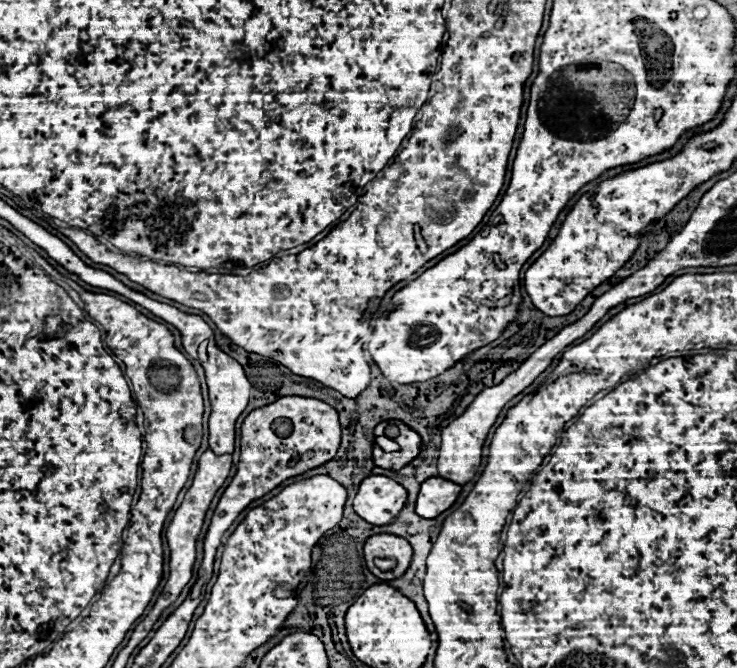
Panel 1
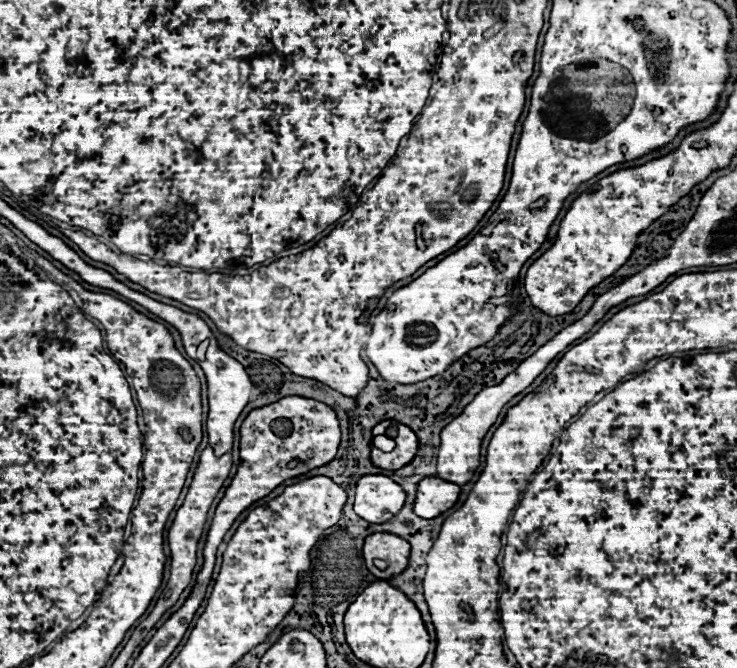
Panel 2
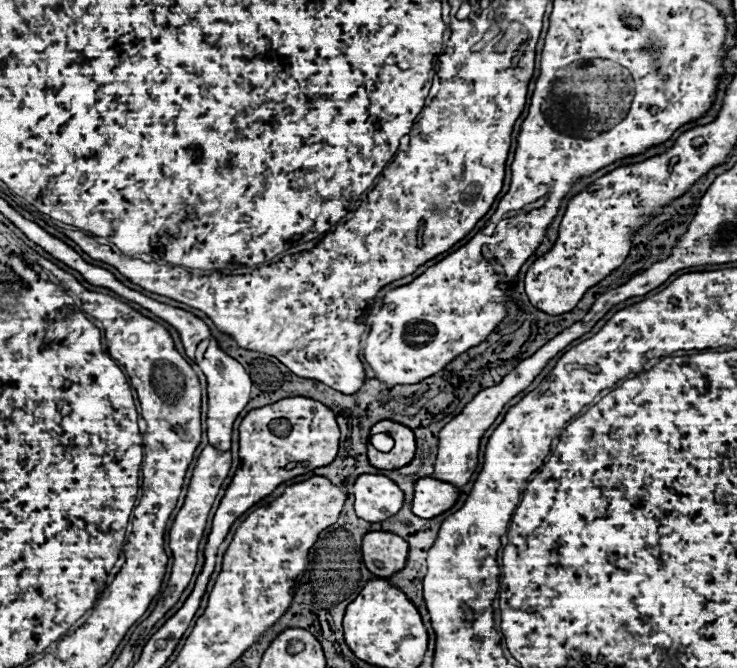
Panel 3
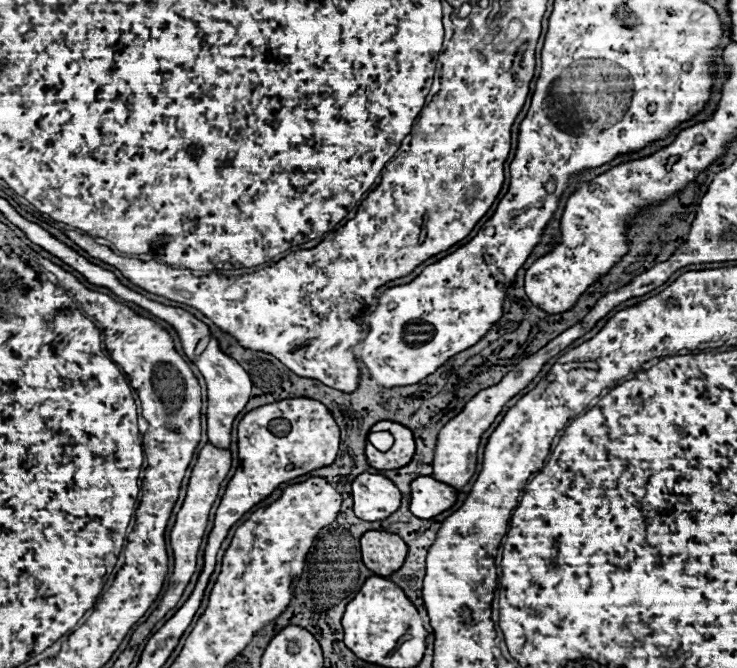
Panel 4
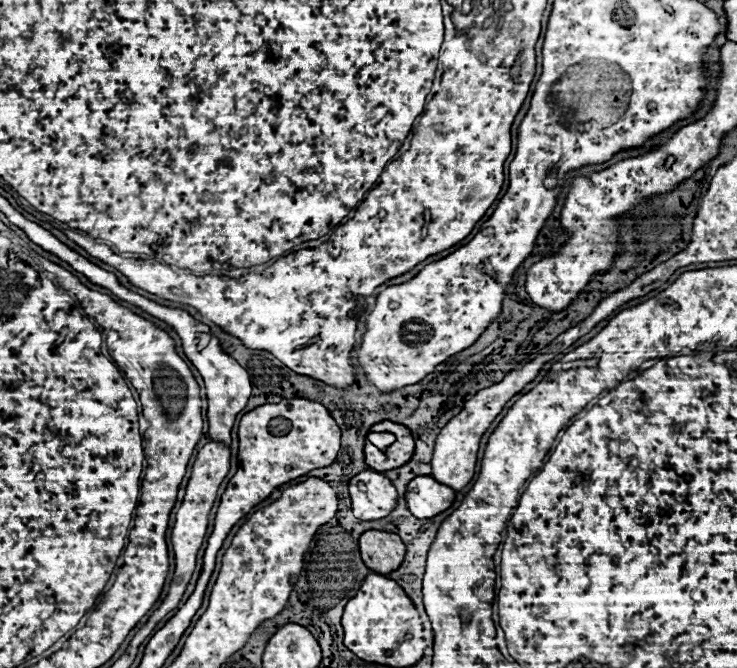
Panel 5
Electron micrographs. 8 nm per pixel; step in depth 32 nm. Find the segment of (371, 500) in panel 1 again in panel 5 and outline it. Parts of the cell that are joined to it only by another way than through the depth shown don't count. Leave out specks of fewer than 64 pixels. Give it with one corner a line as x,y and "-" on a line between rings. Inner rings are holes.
364,470
350,480
352,510
360,520
380,520
390,514
398,504
394,484
380,472

